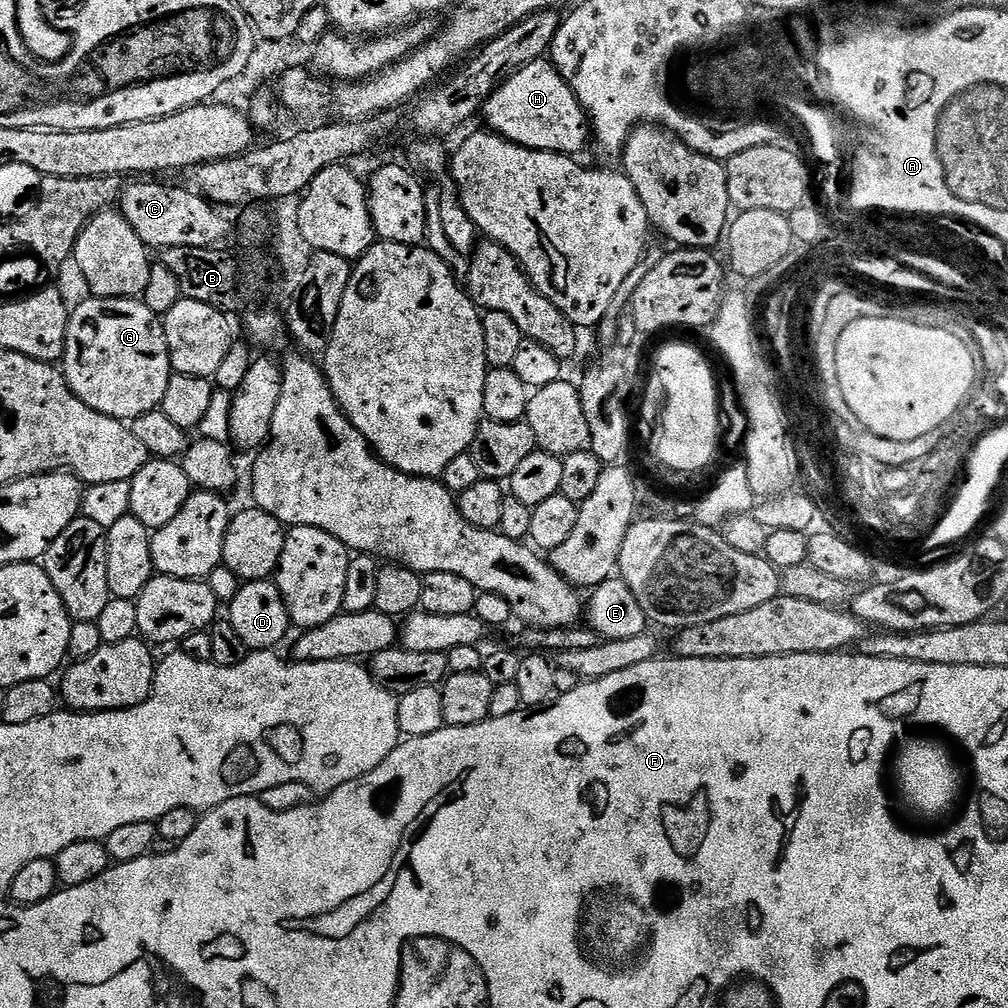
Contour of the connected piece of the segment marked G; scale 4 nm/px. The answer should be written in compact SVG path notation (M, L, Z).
M98 297L87 298L80 305L71 309L68 318L68 329L66 330L66 342L64 343L64 355L62 357L62 371L66 382L70 386L70 390L82 402L86 402L86 406L90 406L94 410L98 410L107 416L113 416L116 420L131 422L139 418L147 412L154 412L159 409L162 398L166 394L166 386L173 376L172 363L170 362L170 354L166 346L166 334L161 317L144 305L143 299L128 299L126 297Z

